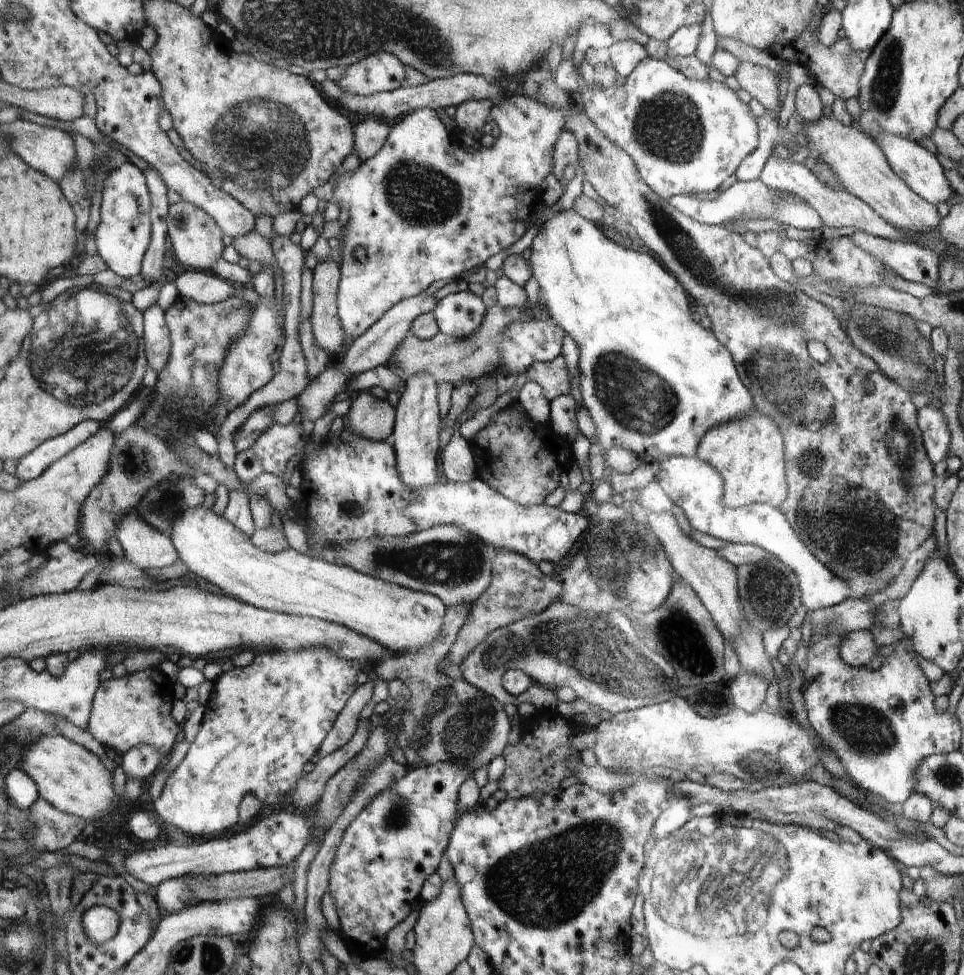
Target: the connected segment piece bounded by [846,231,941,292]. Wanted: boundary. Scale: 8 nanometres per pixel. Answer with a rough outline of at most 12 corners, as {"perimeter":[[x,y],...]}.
{"perimeter":[[850,238],[904,280],[937,290],[940,256],[909,241]]}

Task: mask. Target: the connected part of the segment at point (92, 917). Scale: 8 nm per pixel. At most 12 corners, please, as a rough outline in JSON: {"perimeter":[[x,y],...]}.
{"perimeter":[[113,907],[86,912],[90,938],[104,945],[121,933],[123,919]]}

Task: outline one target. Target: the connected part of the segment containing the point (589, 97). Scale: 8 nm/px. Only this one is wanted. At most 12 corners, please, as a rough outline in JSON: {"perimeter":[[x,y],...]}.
{"perimeter":[[647,56],[626,106],[585,116],[672,202],[718,192],[758,147],[722,82]]}

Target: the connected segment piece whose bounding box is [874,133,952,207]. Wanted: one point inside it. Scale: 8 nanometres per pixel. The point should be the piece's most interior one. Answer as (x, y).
(918, 168)

